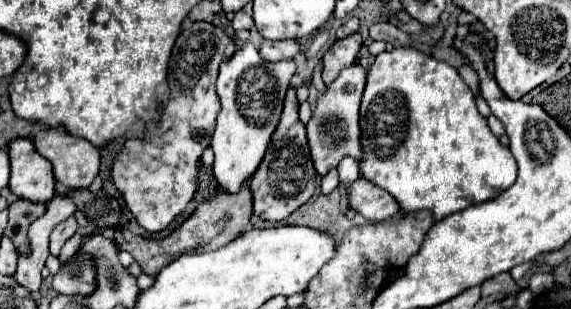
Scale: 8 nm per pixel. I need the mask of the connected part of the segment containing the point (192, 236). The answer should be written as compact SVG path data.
M249 183L243 185L243 189L235 195L227 195L221 189L217 189L217 193L209 199L205 199L197 211L179 227L175 229L169 237L165 239L145 239L139 235L133 235L127 229L117 229L115 233L115 241L119 245L119 249L129 251L141 265L143 273L147 275L157 275L167 263L171 263L177 255L187 253L187 251L211 251L211 249L219 249L227 243L231 243L239 233L243 233L243 227L249 223L253 213L253 199L251 199L251 191L249 191Z

